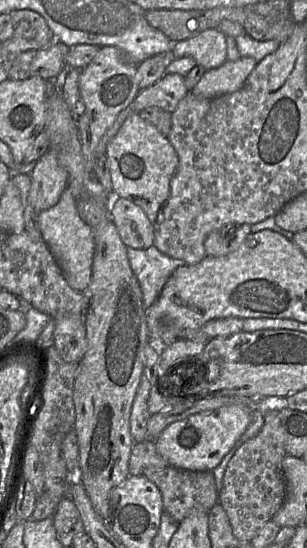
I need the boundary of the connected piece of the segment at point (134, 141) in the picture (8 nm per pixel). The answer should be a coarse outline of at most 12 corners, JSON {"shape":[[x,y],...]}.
{"shape":[[139,112],[126,118],[107,158],[114,198],[154,224],[179,157]]}

